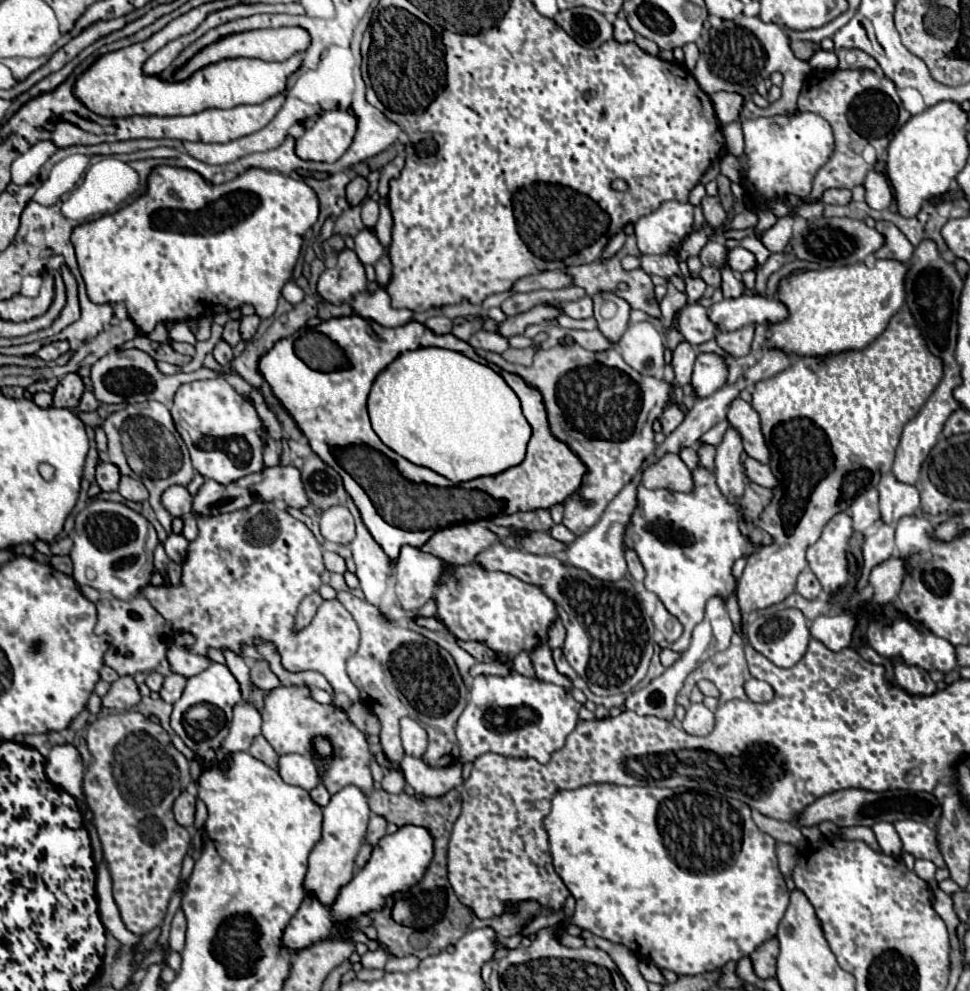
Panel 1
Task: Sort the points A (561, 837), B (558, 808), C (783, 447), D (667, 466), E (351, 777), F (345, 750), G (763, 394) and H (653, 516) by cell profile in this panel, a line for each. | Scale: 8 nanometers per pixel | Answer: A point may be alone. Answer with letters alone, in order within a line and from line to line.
A B
C G
D
E F
H

